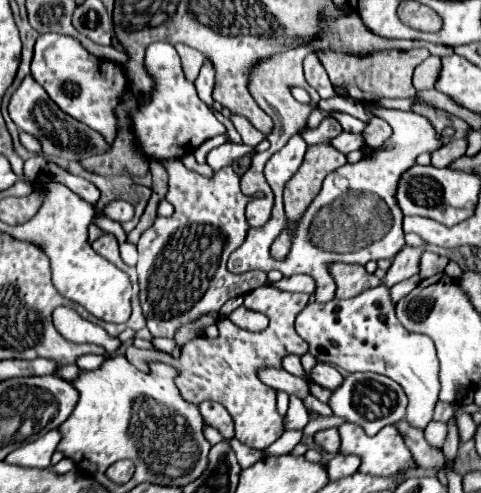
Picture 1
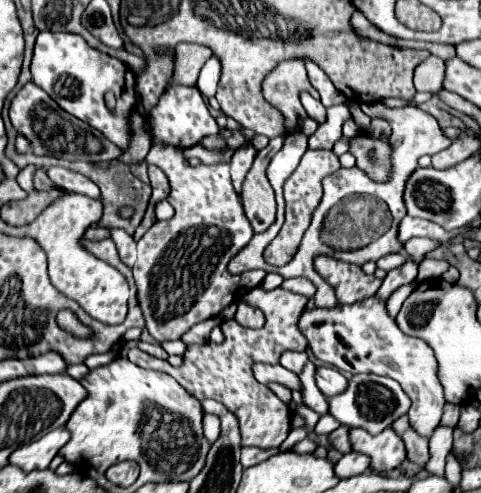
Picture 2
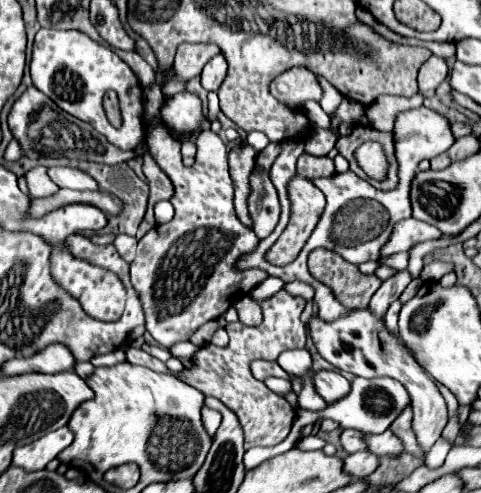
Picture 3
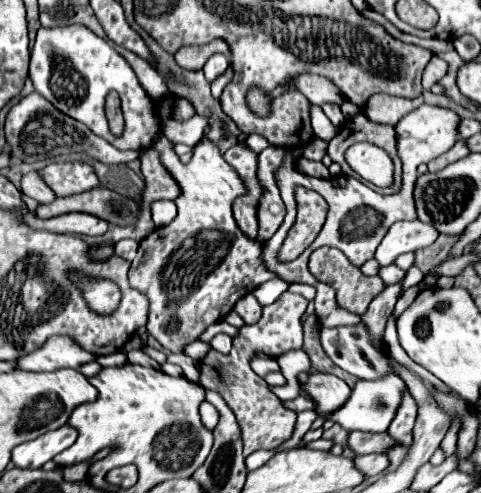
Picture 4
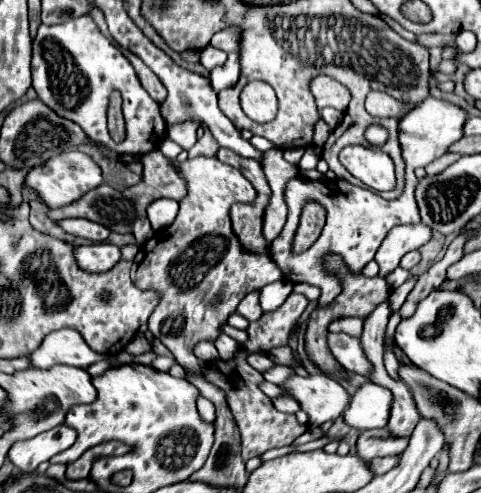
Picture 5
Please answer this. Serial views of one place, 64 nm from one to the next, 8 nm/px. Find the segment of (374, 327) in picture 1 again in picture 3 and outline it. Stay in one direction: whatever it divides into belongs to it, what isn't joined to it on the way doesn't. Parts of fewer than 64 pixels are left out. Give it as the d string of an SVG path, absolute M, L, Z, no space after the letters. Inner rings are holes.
M356 310L332 324L322 324L320 318L314 318L310 322L310 332L312 340L318 348L318 352L338 370L350 372L354 376L362 378L378 378L378 376L390 376L396 378L398 382L404 384L404 388L410 394L412 408L414 408L414 422L412 428L416 432L416 440L420 450L426 454L430 448L436 444L436 440L442 436L444 426L448 424L448 412L446 412L446 402L442 394L438 392L434 380L412 360L412 354L408 354L408 348L400 344L396 336L392 336L382 320L376 320L372 312L366 310Z

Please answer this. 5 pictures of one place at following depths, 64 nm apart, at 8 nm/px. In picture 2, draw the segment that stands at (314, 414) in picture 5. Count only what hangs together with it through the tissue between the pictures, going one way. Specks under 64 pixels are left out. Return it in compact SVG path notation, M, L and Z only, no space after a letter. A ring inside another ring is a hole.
M318 368L316 370L316 384L326 398L332 398L332 396L346 390L348 380L336 368Z

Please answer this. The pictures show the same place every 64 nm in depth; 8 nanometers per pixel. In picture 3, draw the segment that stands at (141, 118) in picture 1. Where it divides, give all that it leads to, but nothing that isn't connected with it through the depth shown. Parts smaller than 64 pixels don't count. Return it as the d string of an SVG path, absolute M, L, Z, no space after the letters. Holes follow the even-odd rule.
M180 92L168 98L160 110L164 124L174 132L190 132L194 128L208 130L210 124L204 120L202 106L196 94Z

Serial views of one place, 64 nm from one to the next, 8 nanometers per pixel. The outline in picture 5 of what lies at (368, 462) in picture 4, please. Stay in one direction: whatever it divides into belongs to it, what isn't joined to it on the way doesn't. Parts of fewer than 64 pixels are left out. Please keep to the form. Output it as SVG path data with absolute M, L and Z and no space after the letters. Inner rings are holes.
M386 456L386 458L372 460L370 466L372 466L374 474L386 474L386 472L392 470L394 466L398 466L398 462L400 462L400 456Z

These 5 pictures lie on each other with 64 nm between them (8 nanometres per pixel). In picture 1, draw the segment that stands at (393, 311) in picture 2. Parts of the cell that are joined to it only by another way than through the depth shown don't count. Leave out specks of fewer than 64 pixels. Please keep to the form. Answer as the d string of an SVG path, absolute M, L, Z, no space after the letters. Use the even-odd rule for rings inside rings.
M414 275L412 278L399 282L398 284L394 285L390 289L390 297L394 305L396 306L397 303L409 294L420 282L420 276Z

